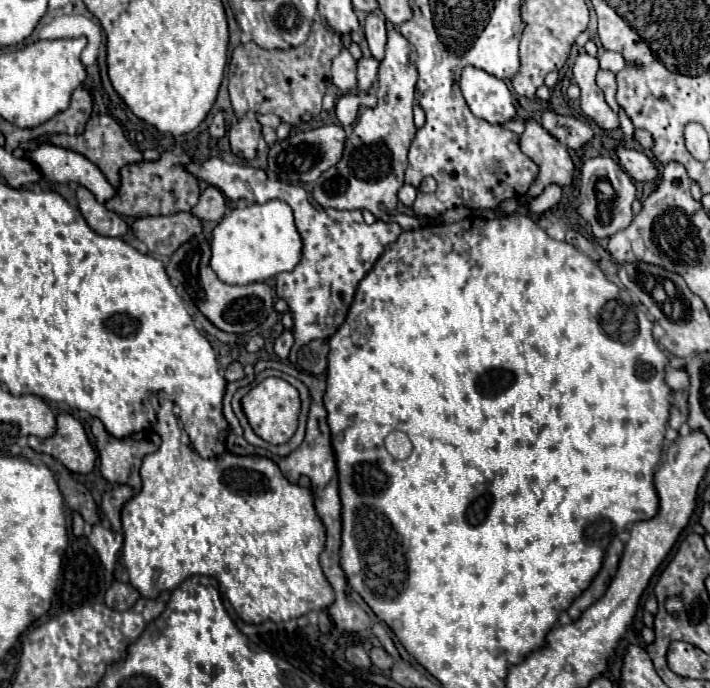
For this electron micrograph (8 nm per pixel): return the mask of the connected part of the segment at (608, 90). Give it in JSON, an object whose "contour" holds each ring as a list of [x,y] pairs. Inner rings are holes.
{"contour":[[[599,71],[597,73],[597,85],[605,93],[605,101],[609,103],[609,107],[613,111],[619,111],[619,105],[615,101],[615,91],[617,91],[617,87],[615,87],[615,73],[611,73],[611,71]]]}

